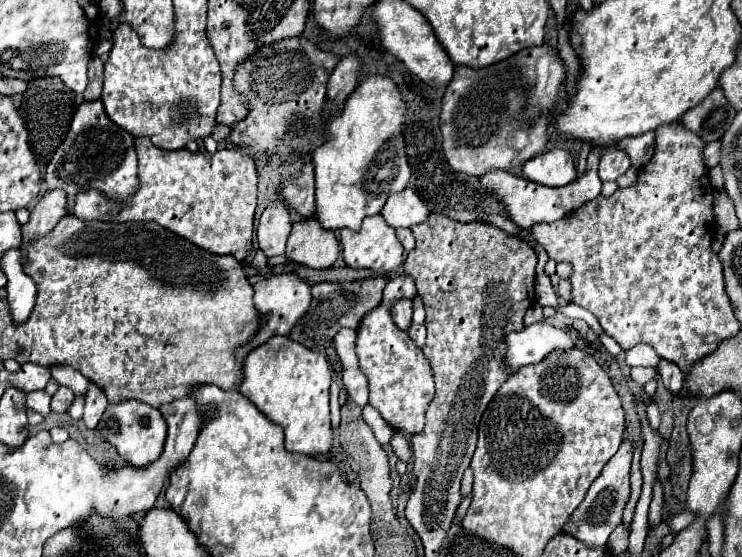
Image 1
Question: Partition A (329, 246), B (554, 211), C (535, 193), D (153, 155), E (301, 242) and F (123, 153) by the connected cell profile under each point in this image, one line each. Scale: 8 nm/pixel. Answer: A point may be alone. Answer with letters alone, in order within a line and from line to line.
A E
B C
D
F

